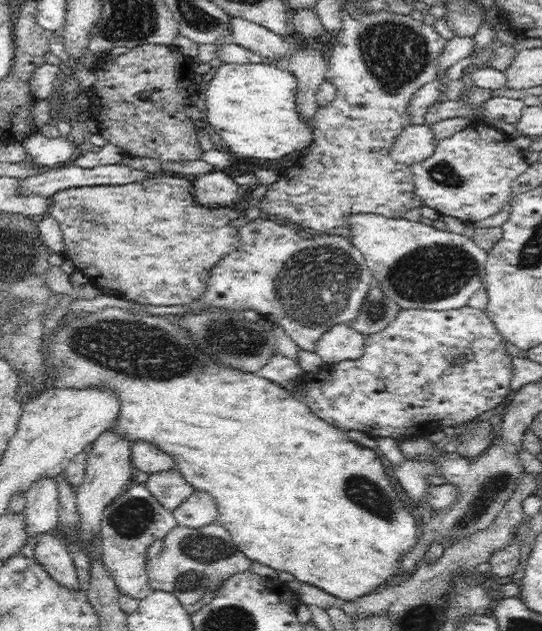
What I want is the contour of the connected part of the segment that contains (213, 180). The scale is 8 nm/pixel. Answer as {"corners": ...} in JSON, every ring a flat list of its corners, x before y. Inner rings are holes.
{"corners":[[210,171,193,181,192,194,207,208,225,207,237,197,238,184,222,171]]}

